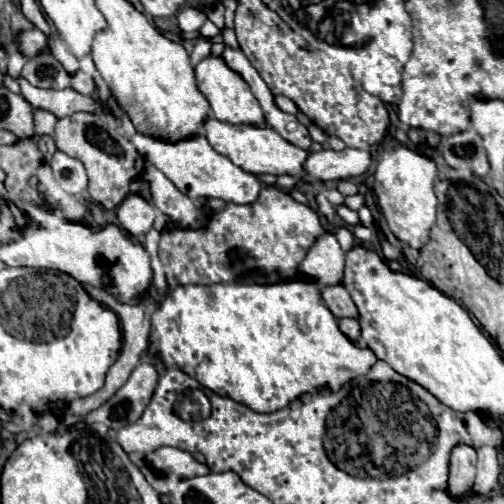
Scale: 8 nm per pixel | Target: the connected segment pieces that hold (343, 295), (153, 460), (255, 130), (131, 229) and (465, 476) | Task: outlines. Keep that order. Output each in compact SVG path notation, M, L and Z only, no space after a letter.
M334 284L334 286L326 286L322 292L324 304L330 308L330 312L336 318L352 318L356 316L356 306L348 294L348 290L342 284Z
M158 448L148 456L150 464L164 464L168 468L168 472L180 476L180 478L192 478L196 474L208 474L210 468L196 462L194 456L186 450L178 450L178 448Z
M208 118L204 122L206 138L210 146L220 152L222 156L230 158L236 166L240 166L244 172L250 174L298 174L302 170L302 164L308 156L304 148L298 148L290 142L286 142L278 132L264 126L232 126L228 122L220 122L216 118Z
M130 194L116 210L118 214L118 220L120 220L120 226L130 234L130 236L138 236L138 234L146 234L156 216L158 216L158 210L148 202L144 200L140 194Z
M456 446L456 450L452 450L450 456L450 476L448 476L448 488L452 496L462 496L464 492L468 492L474 484L474 474L476 474L476 448Z

